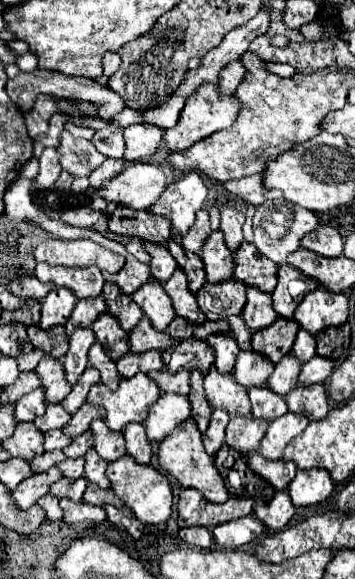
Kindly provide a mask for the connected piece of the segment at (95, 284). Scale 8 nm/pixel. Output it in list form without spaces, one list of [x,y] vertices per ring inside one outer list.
[[[37,263],[35,277],[41,283],[53,281],[57,287],[71,289],[77,299],[99,297],[105,283],[99,269],[65,269],[65,267],[51,267],[45,263]]]

